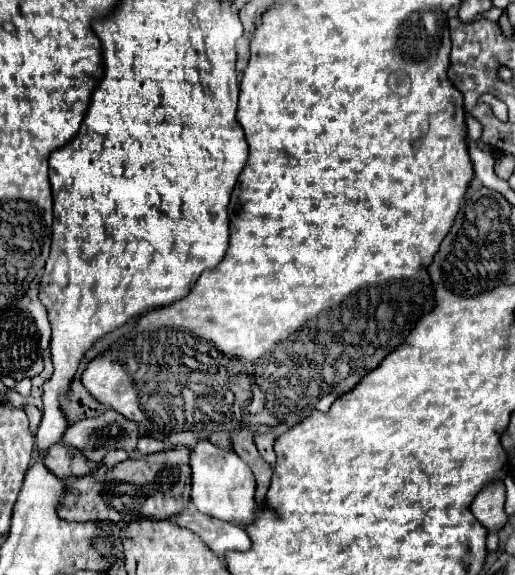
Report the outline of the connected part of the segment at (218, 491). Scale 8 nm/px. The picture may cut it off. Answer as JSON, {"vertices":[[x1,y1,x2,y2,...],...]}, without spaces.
{"vertices":[[201,436,195,446,191,446,191,502,203,514,217,516,227,522,247,524,255,518,257,504,253,500,255,480,249,472,249,466,233,452,219,448,209,442,207,436]]}

